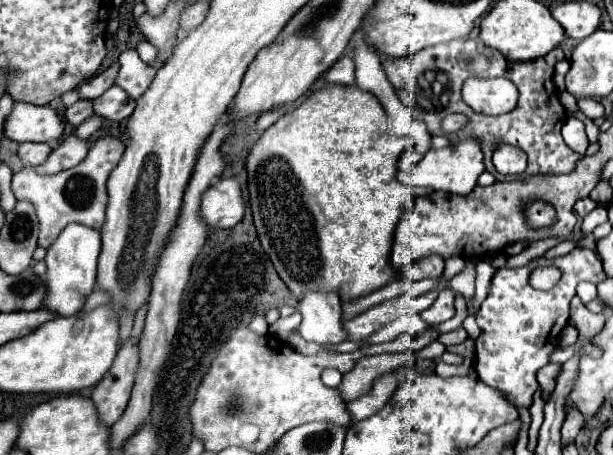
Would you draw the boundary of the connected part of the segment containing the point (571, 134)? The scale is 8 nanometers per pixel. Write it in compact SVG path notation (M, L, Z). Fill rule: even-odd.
M568 119L566 123L564 123L564 127L562 127L562 137L564 137L564 141L568 143L568 147L580 154L585 154L588 146L589 140L586 135L586 131L584 131L584 123L582 121L578 121L578 119Z

